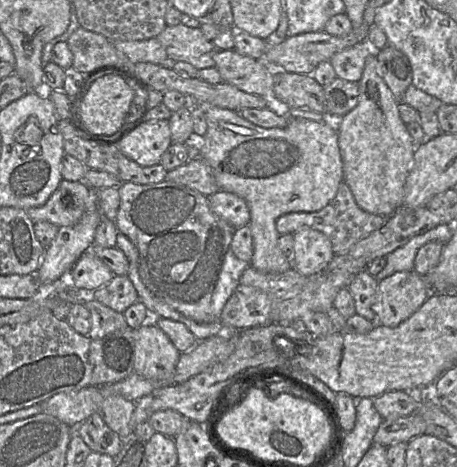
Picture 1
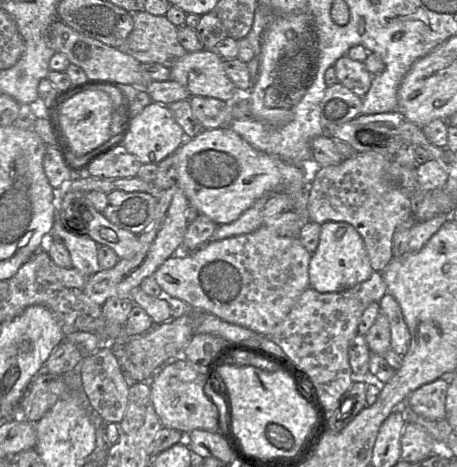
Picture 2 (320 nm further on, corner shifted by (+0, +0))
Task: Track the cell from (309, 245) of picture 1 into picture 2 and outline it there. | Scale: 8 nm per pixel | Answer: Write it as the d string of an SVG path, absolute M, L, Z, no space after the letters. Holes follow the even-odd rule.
M327 221L320 225L319 243L309 264L310 287L320 293L339 292L367 280L374 270L357 230L346 222Z

